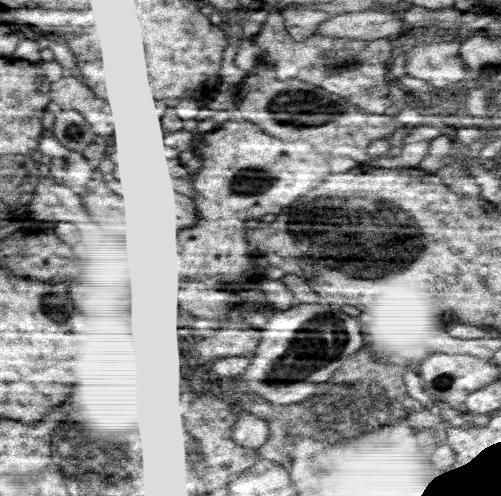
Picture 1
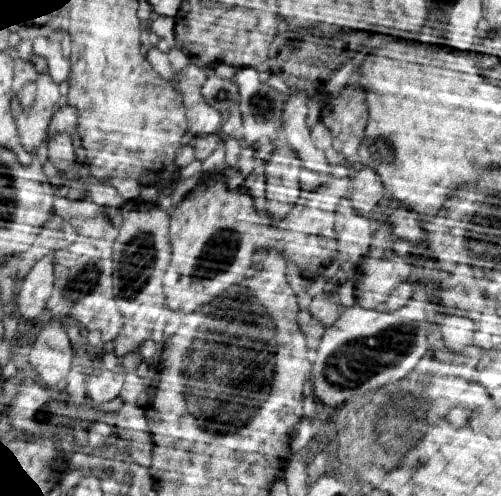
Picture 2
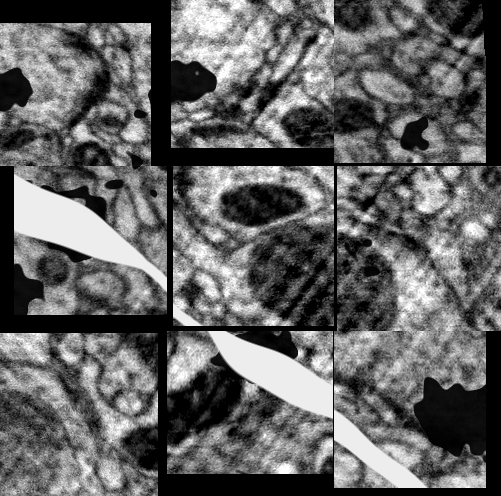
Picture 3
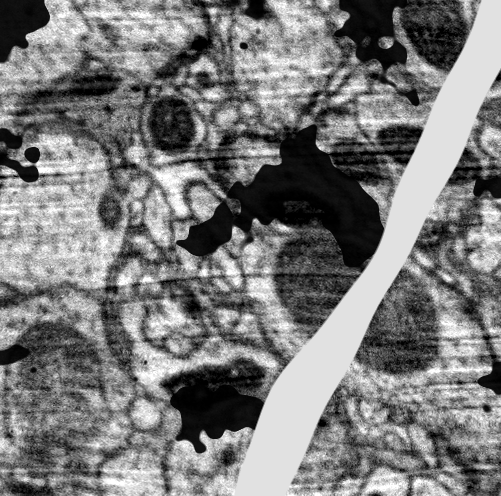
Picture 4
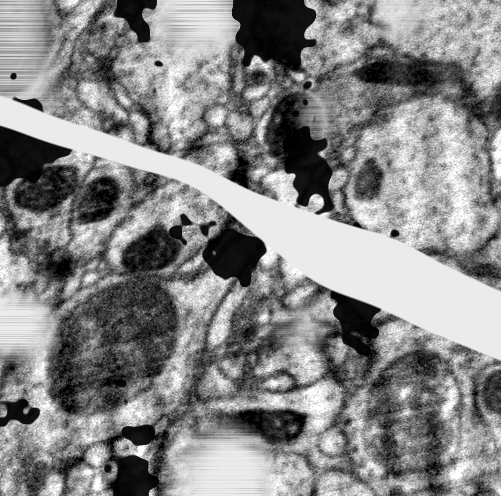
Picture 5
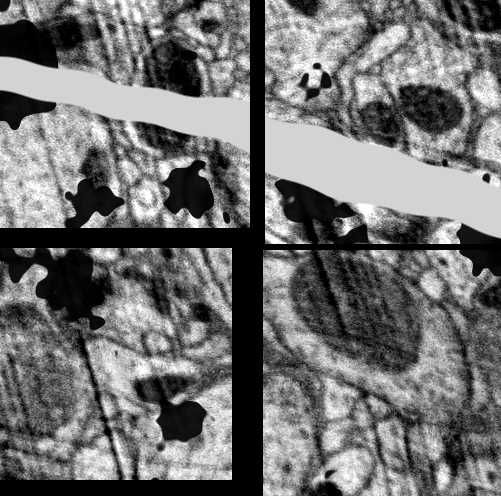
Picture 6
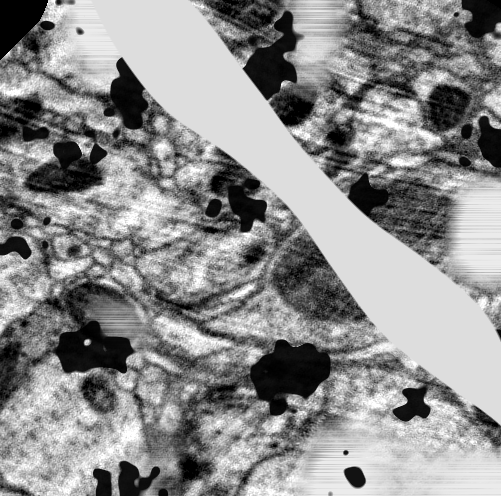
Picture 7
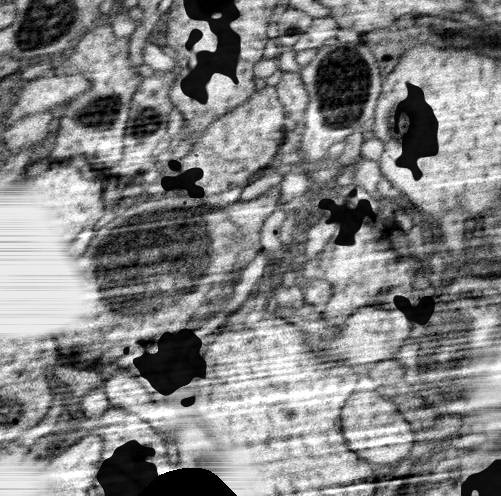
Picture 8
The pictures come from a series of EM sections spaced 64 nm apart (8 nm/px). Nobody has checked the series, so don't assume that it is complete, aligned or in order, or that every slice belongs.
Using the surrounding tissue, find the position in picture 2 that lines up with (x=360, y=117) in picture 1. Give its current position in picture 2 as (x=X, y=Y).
(x=123, y=323)

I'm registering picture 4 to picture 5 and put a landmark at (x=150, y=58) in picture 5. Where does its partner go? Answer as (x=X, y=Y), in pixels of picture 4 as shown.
(x=307, y=53)

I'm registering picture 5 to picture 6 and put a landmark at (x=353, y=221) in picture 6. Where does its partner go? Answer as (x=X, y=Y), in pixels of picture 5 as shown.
(x=112, y=242)

